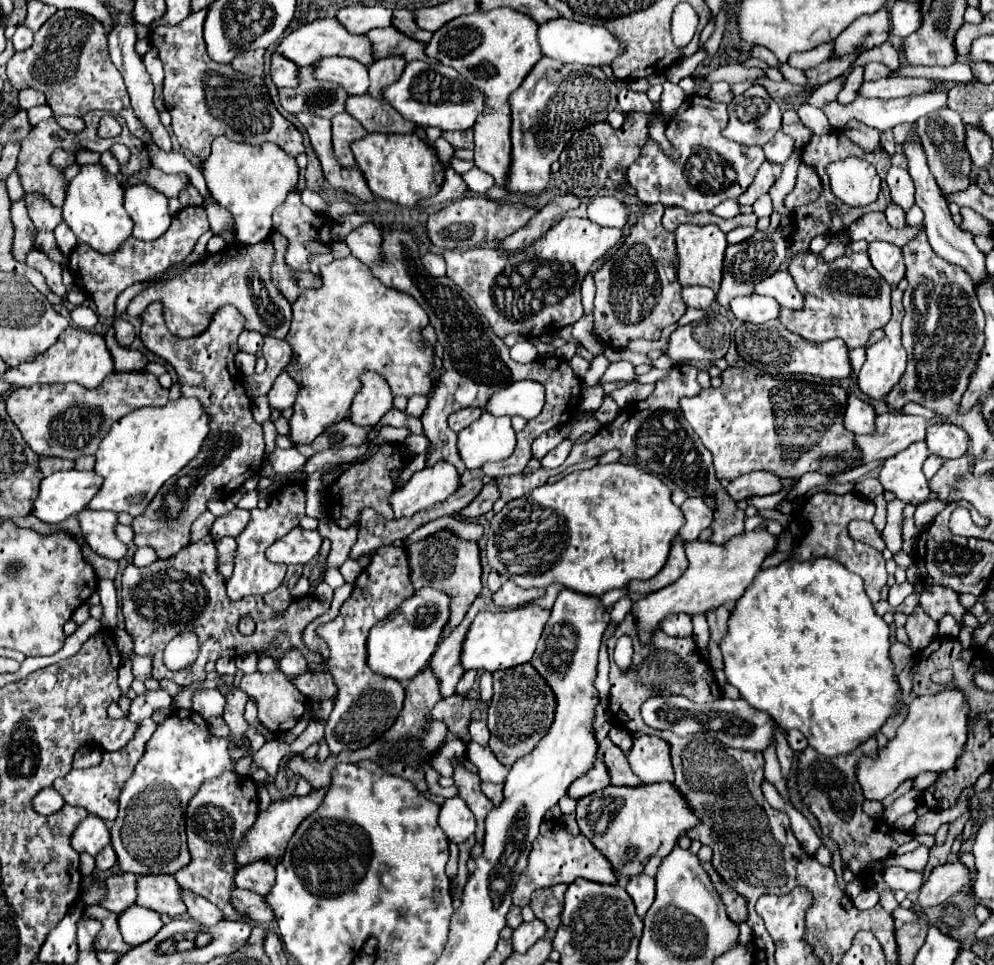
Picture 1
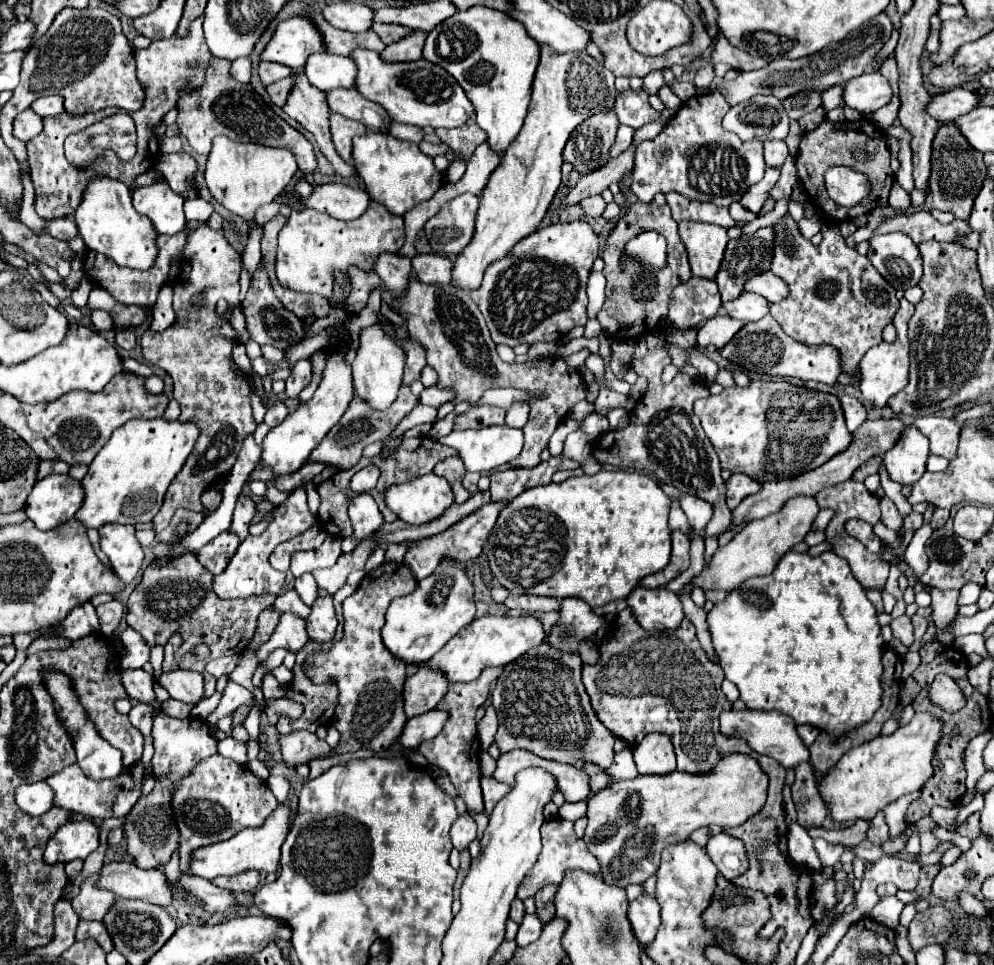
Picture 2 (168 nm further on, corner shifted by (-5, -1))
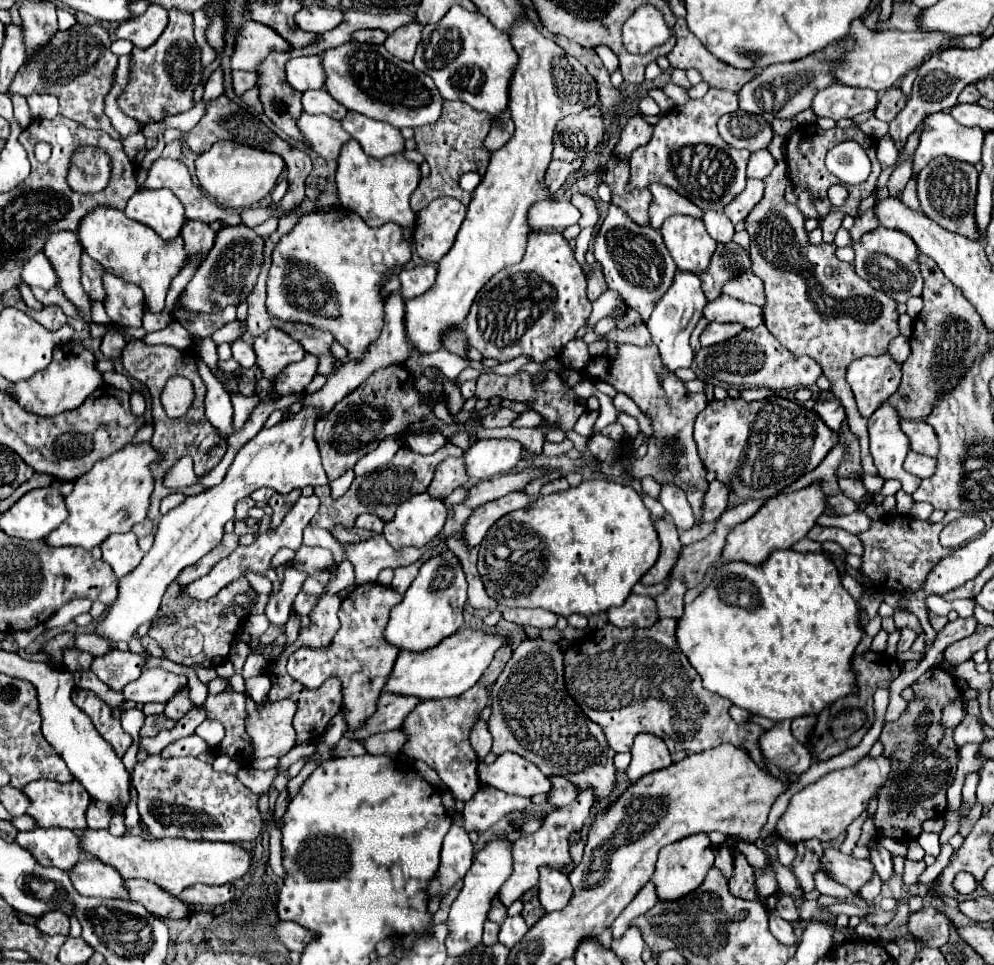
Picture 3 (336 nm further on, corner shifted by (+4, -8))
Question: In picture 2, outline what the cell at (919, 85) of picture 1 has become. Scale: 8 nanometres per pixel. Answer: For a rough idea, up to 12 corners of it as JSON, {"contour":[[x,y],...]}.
{"contour":[[868,71],[844,85],[844,103],[874,113],[892,99],[880,73]]}

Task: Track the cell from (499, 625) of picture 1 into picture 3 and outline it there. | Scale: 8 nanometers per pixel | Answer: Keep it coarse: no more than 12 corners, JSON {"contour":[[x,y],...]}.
{"contour":[[459,630],[399,652],[383,692],[453,698],[507,638]]}

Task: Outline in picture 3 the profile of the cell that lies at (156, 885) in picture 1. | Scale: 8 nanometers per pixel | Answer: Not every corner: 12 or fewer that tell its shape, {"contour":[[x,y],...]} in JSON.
{"contour":[[81,856],[69,870],[81,896],[127,898],[115,868]]}

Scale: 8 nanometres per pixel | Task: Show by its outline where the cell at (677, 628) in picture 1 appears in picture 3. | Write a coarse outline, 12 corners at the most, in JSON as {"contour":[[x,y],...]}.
{"contour":[[629,594],[611,608],[607,620],[617,628],[647,628],[657,622],[655,600]]}

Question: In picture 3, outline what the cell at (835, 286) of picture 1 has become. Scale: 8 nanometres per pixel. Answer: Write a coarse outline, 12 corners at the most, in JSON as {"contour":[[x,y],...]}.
{"contour":[[787,164],[749,212],[765,326],[831,382],[865,474],[867,419],[846,370],[887,354],[897,302],[833,244],[809,244]]}

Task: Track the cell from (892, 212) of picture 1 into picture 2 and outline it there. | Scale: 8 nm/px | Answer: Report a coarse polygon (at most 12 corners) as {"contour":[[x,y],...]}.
{"contour":[[898,183],[890,191],[888,203],[898,215],[910,209],[910,195]]}

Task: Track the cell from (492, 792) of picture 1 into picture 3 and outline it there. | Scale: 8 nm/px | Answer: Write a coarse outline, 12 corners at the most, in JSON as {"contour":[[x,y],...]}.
{"contour":[[479,790],[465,802],[465,830],[485,832],[529,798]]}

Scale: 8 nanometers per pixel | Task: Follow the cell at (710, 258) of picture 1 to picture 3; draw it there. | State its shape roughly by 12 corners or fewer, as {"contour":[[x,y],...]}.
{"contour":[[669,216],[661,234],[679,270],[707,270],[717,244],[699,218]]}

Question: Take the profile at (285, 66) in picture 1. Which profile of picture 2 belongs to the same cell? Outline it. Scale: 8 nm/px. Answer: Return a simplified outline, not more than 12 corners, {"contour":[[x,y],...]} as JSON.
{"contour":[[260,63],[258,73],[264,85],[276,83],[292,69],[280,63]]}

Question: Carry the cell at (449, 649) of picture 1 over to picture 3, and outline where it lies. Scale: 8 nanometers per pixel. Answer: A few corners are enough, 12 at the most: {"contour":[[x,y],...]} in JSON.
{"contour":[[381,694],[375,716],[353,740],[397,730],[419,700]]}

